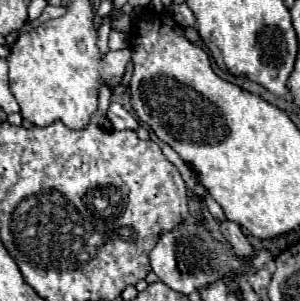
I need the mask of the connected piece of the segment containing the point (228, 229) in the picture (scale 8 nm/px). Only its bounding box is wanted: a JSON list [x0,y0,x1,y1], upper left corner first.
[218,220,254,258]

